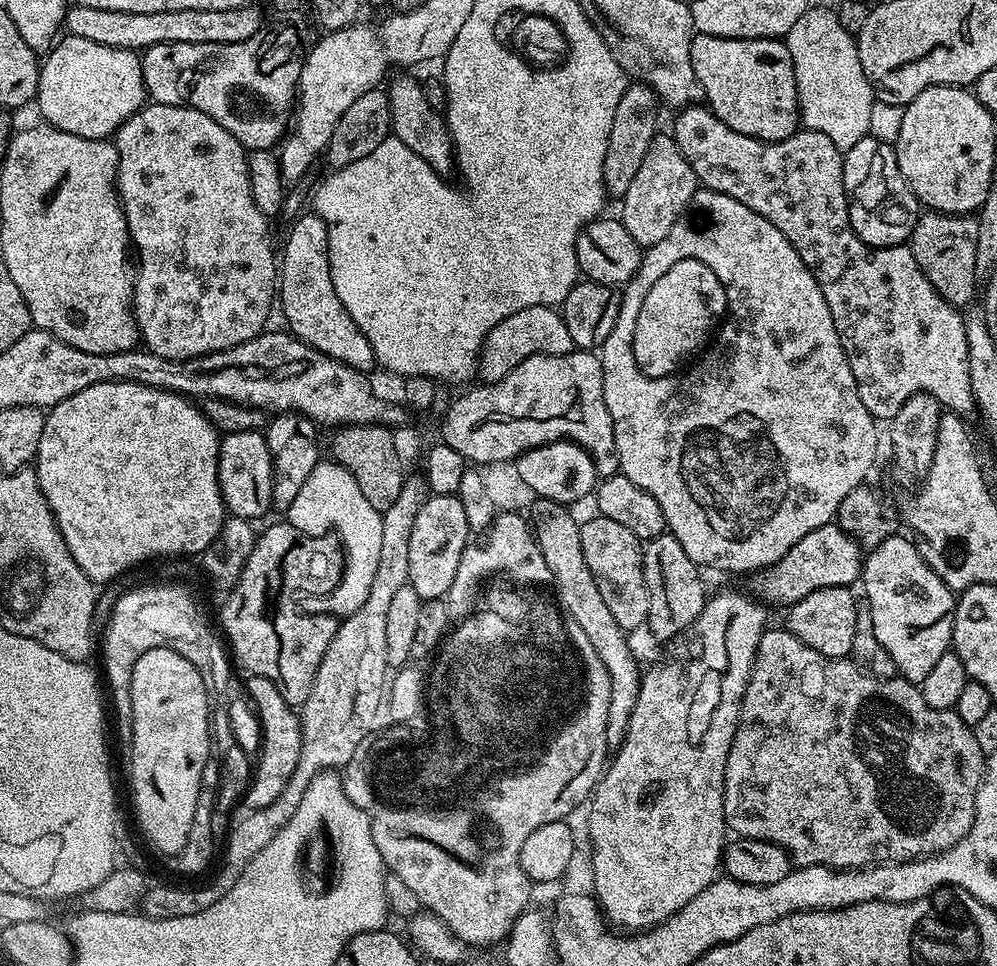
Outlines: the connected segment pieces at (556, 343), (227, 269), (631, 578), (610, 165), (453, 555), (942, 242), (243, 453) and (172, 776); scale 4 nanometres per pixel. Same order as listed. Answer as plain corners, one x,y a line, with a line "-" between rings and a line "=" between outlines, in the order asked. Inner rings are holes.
530,306
529,308
523,308
514,314
510,314
502,322
498,322
498,326
494,326
494,330
490,330
490,334
484,339
484,347
480,349
478,361
478,376
484,382
501,380
506,378
506,374
510,374
510,370
514,370
514,366
526,362
526,358
531,356
561,356
573,351
573,348
570,330
566,330
563,315
555,307
=
155,102
145,103
128,121
116,131
114,143
120,161
116,171
116,191
120,194
120,204
124,208
124,217
128,223
128,238
133,249
140,251
140,264
134,268
134,287
132,290
132,310
136,313
136,331
143,347
154,354
162,354
162,358
185,360
202,354
210,354
218,350
226,350
230,346
238,346
247,340
253,340
265,331
268,315
274,312
274,297
278,292
278,256
272,253
272,236
268,233
269,217
254,206
254,198
250,194
250,178
246,149
214,118
202,114
202,110
182,106
170,106
=
593,515
593,520
584,520
580,526
582,534
582,554
586,558
586,566
590,566
590,574
594,574
594,582
598,582
598,591
606,606
610,606
610,614
625,630
643,629
648,622
650,610
650,594
646,590
644,577
644,544
622,522
614,522
609,516
=
643,82
629,83
622,98
618,98
618,110
614,110
614,122
606,142
606,158
602,162
604,191
609,197
623,198
626,190
630,190
630,182
639,178
650,142
658,135
656,119
660,116
659,110
656,91
=
429,495
428,501
418,510
418,518
414,518
414,530
410,530
410,574
408,583
418,594
422,602
444,600
449,588
453,585
454,574
458,571
458,561
462,559
462,550
466,550
470,543
470,531
466,520
466,510
458,496
=
925,211
917,216
916,225
910,237
910,247
918,266
926,274
926,278
938,290
938,294
946,303
953,306
968,306
973,303
972,295
976,292
976,239
978,238
978,222
976,216
951,216
948,212
=
263,431
229,432
221,439
218,486
224,499
224,507
231,515
256,522
259,521
259,516
270,512
274,490
274,466
270,458
270,446
=
165,646
150,649
134,665
130,682
132,703
132,733
136,736
136,808
140,808
140,820
148,828
148,837
156,840
164,852
176,852
188,836
188,824
194,822
194,810
198,806
198,790
202,782
202,766
210,759
208,750
208,708
206,686
202,676
180,653

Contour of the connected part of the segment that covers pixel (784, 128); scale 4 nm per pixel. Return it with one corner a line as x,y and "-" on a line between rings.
696,34
690,46
690,62
694,66
694,74
698,74
698,82
702,82
704,99
712,115
726,122
726,126
738,134
746,134
755,140
775,142
790,138
798,130
801,119
794,66
790,50
783,39
735,40

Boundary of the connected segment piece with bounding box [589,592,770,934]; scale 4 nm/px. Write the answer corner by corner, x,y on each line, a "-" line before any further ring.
720,592
717,596
709,595
708,601
704,603
702,614
698,614
698,618
690,622
690,626
686,626
682,634
667,641
665,648
668,649
661,654
660,661
649,672
647,669
641,675
638,703
634,706
634,714
630,714
630,726
626,730
624,741
619,748
615,749
610,763
605,767
604,774
600,777
590,797
592,809
589,816
589,842
594,866
594,899
600,905
605,921
613,929
631,934
658,926
674,914
678,914
678,910
682,910
682,906
686,906
686,902
690,902
694,894
702,894
702,890
706,890
706,886
713,884
721,875
722,857
726,847
726,839
724,840
724,832
726,833
724,822
726,758
730,754
730,746
734,742
734,734
740,721
740,703
746,694
746,686
754,666
758,642
770,624
768,621
769,609
761,601
751,595
748,596
743,596
740,592

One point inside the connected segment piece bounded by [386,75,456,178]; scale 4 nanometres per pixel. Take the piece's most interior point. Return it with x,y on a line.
415,123

